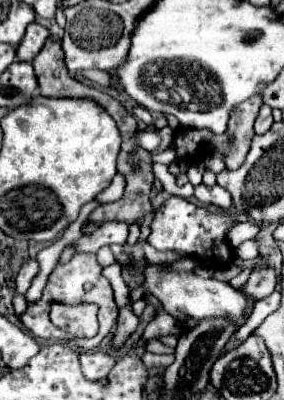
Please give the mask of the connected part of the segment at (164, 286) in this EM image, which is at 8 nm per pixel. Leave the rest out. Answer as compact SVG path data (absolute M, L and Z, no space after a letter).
M119 264L103 268L103 276L109 278L109 282L113 286L114 299L118 308L123 307L130 300L134 302L143 298L145 292L149 292L161 300L167 314L171 314L181 326L189 326L189 328L195 328L205 318L229 318L237 326L243 326L247 322L247 318L251 316L253 306L255 306L255 300L251 296L247 296L241 290L231 288L227 282L213 278L213 270L203 268L203 266L195 268L193 272L173 272L173 270L163 270L161 266L149 264L145 268L143 288L140 286L131 291L124 283L122 268L119 268Z

